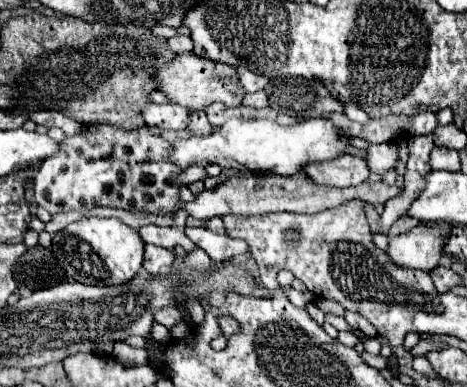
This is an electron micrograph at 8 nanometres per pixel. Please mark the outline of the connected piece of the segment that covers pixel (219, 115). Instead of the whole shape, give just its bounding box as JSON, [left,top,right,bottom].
[206,104,236,124]

